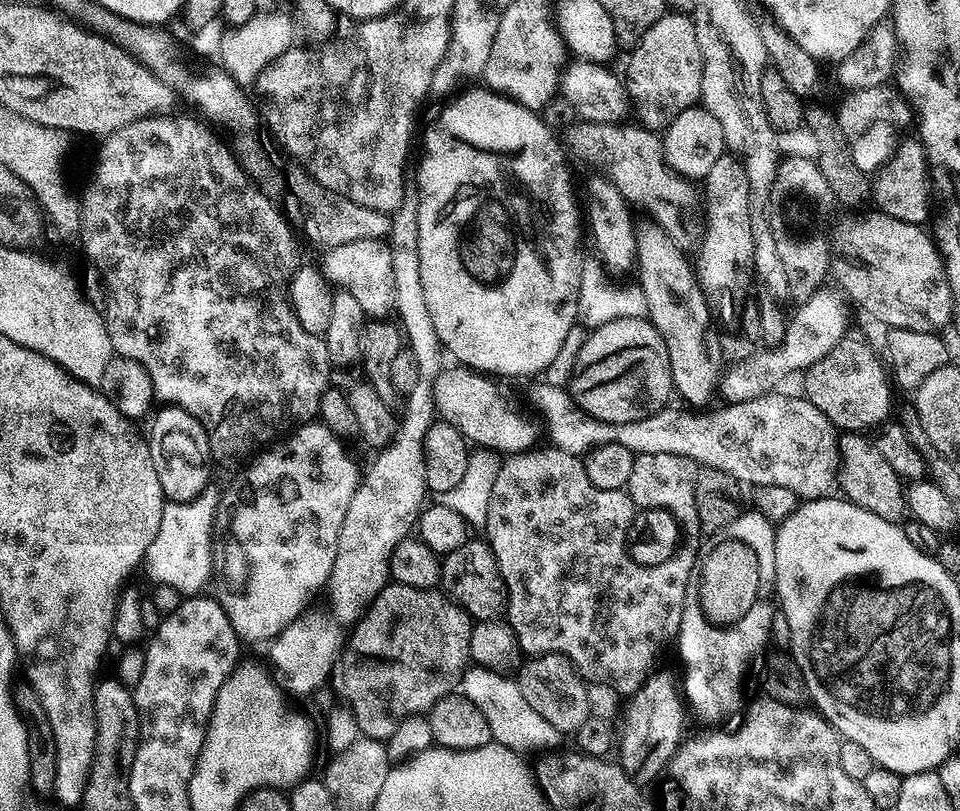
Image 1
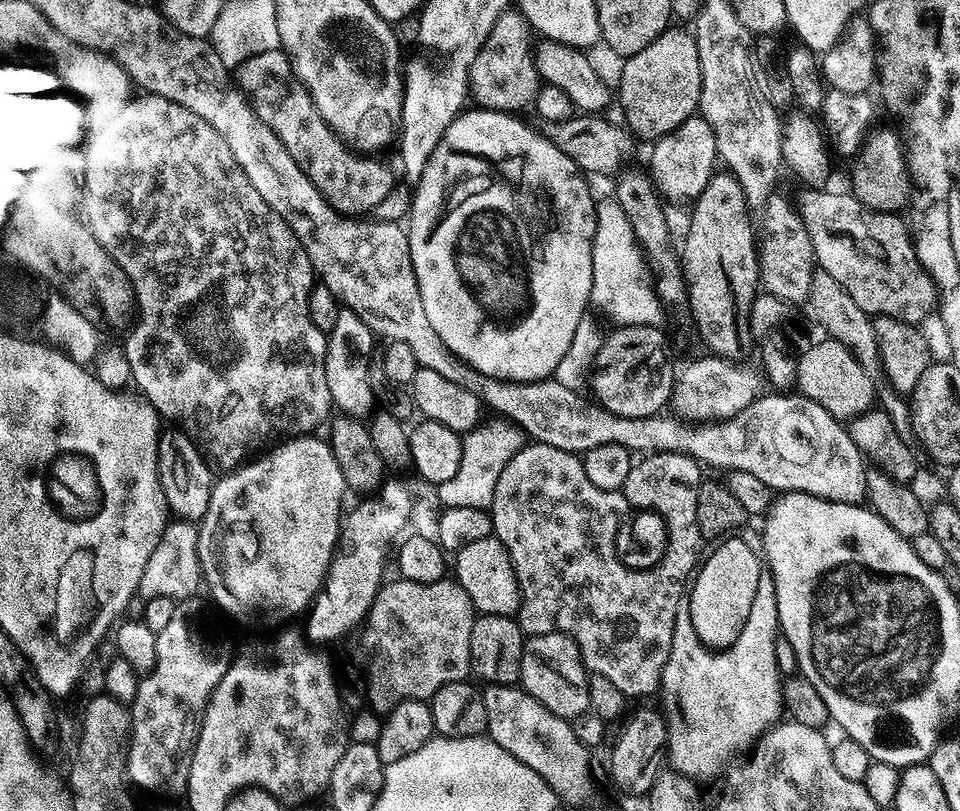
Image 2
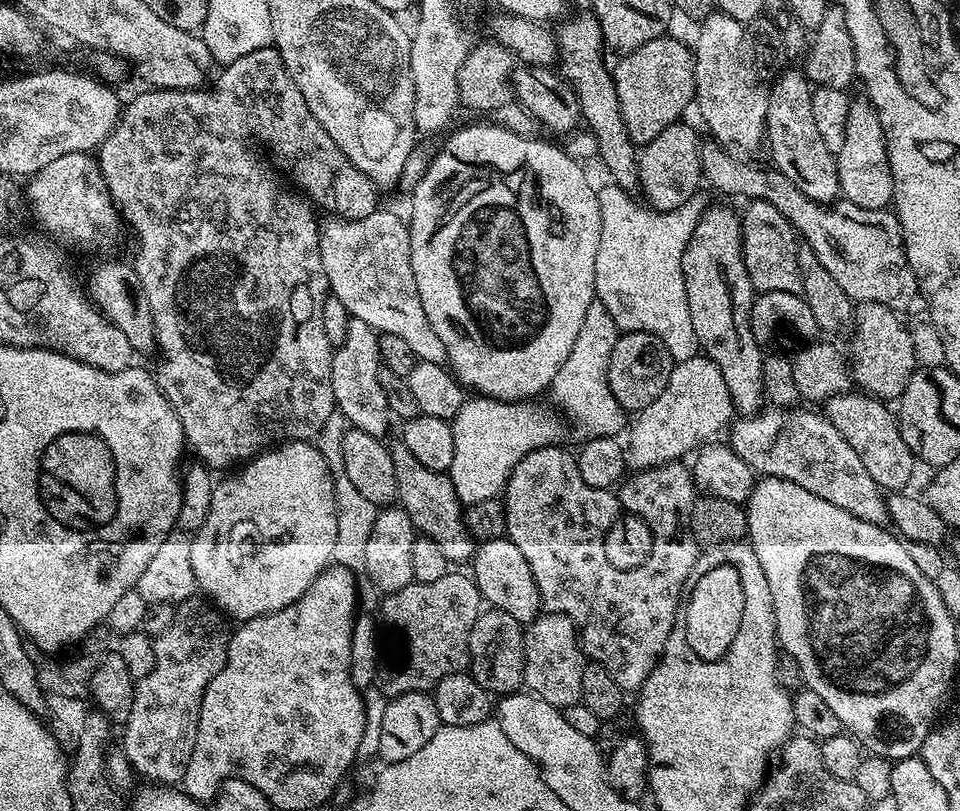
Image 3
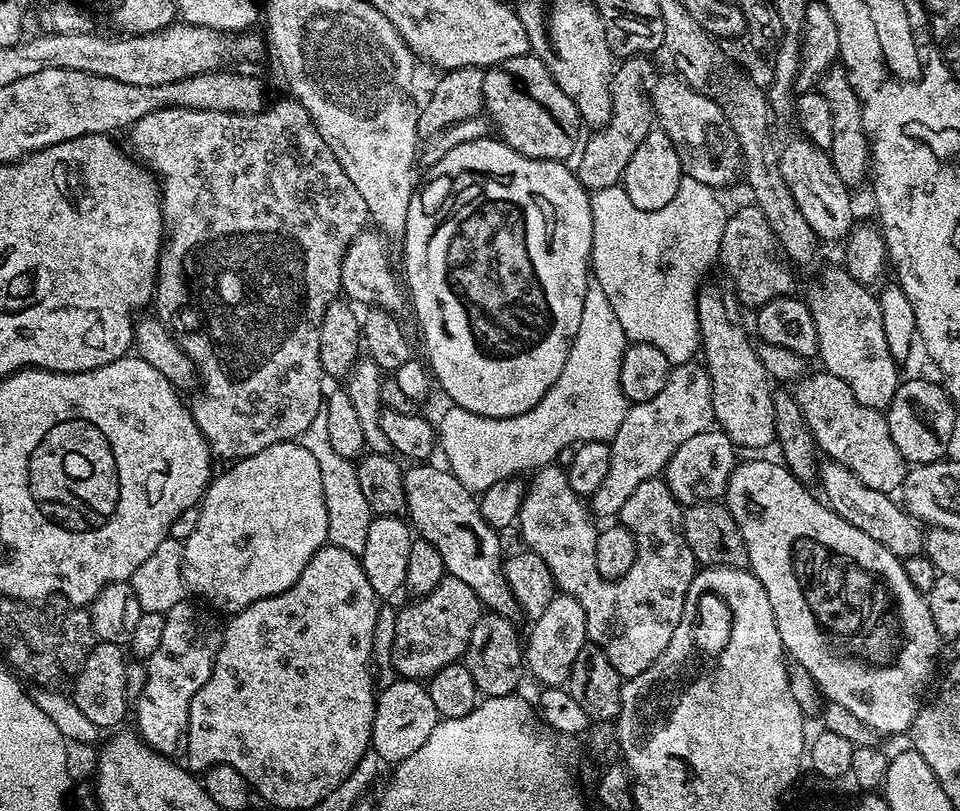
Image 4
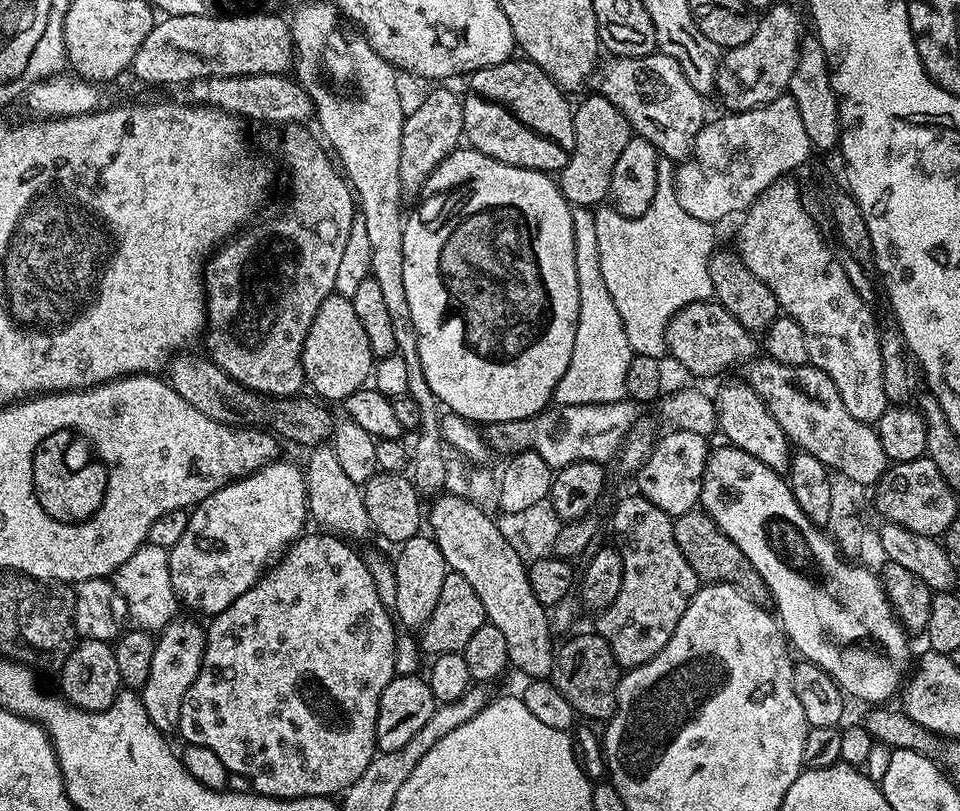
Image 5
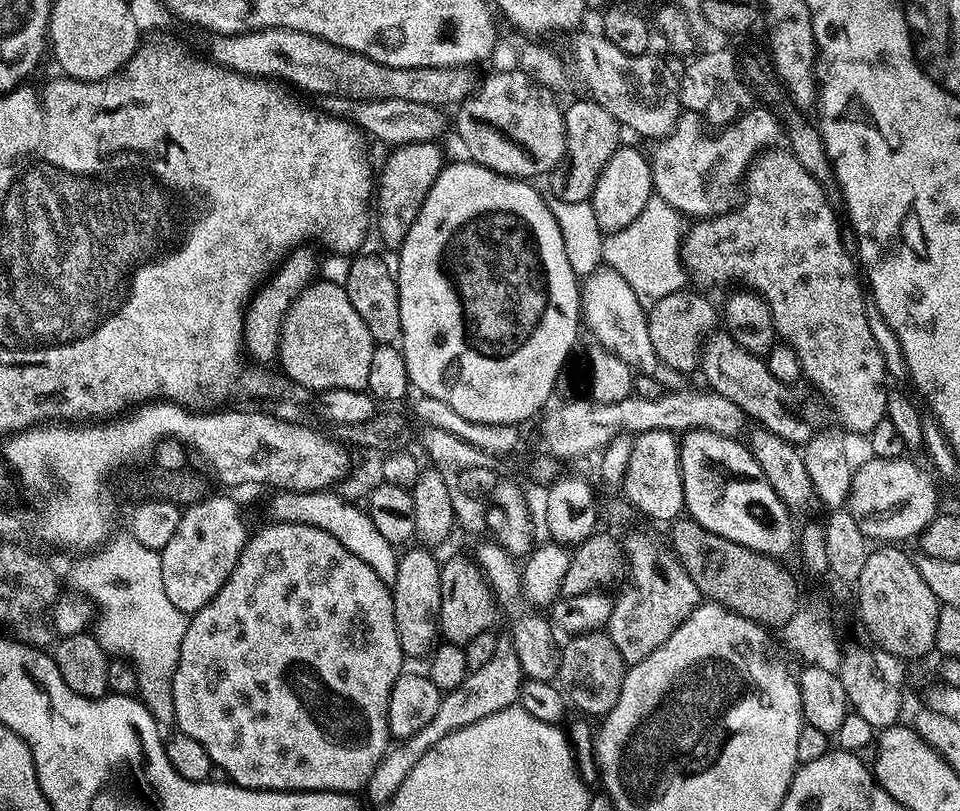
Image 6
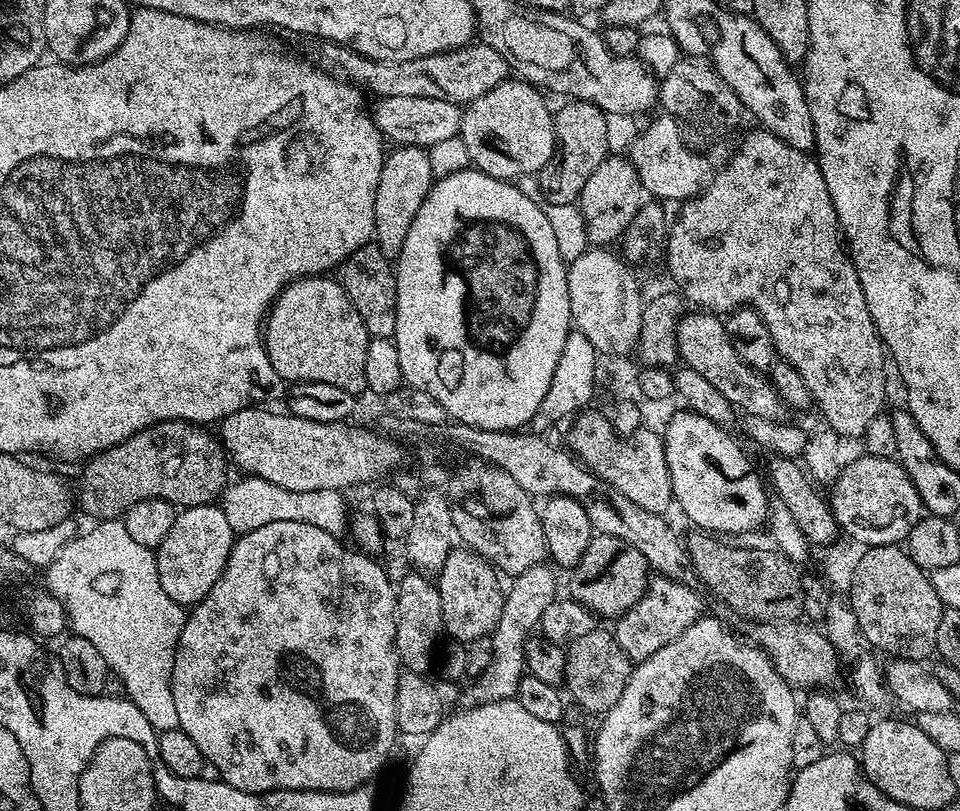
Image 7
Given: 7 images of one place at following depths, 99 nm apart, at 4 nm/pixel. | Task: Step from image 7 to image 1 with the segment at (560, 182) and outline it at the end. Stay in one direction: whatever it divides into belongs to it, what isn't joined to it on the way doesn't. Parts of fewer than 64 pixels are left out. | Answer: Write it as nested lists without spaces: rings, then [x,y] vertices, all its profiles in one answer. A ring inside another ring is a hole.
[[[671,10],[665,11],[664,16],[662,18],[658,18],[658,22],[654,22],[654,26],[650,26],[650,30],[646,30],[646,34],[642,34],[642,38],[636,41],[631,52],[632,57],[628,60],[626,87],[631,101],[635,104],[635,111],[637,108],[640,114],[639,123],[643,125],[643,127],[651,128],[653,130],[666,129],[670,126],[670,122],[674,122],[674,118],[678,118],[678,114],[682,114],[682,110],[697,107],[698,101],[700,100],[700,91],[702,90],[702,66],[704,65],[704,59],[702,58],[702,50],[698,50],[698,34],[694,34],[694,19],[691,15],[683,12],[673,12]]]

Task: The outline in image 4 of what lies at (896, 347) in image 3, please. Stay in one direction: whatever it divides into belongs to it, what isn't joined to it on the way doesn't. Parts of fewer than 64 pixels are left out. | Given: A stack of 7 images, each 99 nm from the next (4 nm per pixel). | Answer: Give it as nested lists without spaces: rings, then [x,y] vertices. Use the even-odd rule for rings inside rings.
[[[843,267],[828,268],[820,276],[820,281],[806,295],[808,309],[814,314],[814,326],[818,330],[818,360],[821,360],[823,371],[834,374],[854,390],[854,398],[867,408],[887,409],[894,398],[896,387],[902,382],[898,362],[886,346],[886,334],[882,330],[882,310],[875,291],[869,290],[852,277]]]

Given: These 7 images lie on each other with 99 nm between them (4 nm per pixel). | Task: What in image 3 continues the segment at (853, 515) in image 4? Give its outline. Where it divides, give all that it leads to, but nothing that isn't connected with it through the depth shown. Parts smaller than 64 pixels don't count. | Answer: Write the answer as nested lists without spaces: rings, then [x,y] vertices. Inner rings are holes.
[[[772,408],[737,419],[730,428],[730,447],[761,477],[780,476],[802,486],[802,490],[810,490],[810,494],[818,494],[818,498],[826,498],[826,502],[834,502],[838,510],[846,510],[846,514],[854,514],[862,522],[887,525],[883,491],[862,466],[862,458],[854,454],[854,446],[834,430],[827,416],[819,411],[804,411]]]

